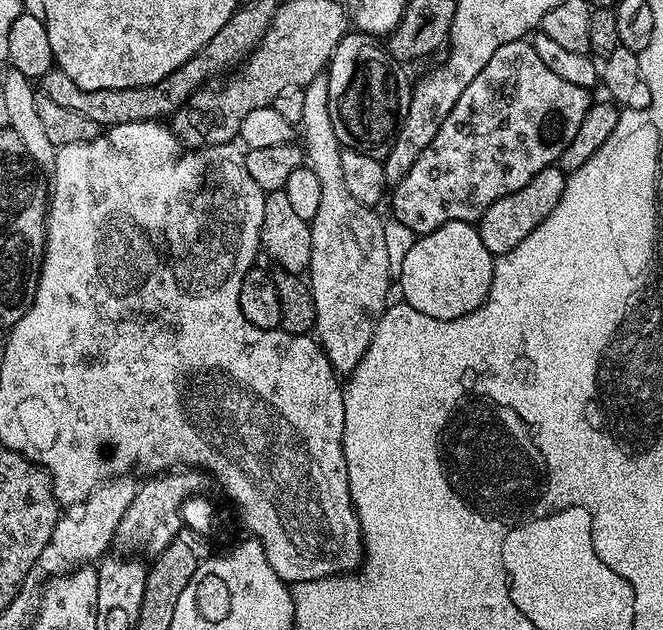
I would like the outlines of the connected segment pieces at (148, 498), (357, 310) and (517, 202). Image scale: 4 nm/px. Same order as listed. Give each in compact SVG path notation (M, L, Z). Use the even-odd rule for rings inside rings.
M169 470L163 474L153 475L145 484L141 483L136 490L134 502L126 506L126 514L122 514L122 520L116 527L114 537L117 549L137 548L140 552L145 552L148 558L155 558L159 552L166 550L172 540L181 535L183 525L182 510L183 502L186 498L201 491L205 473L199 470Z
M327 75L315 76L303 88L302 118L299 131L304 131L302 147L306 157L306 166L317 175L318 186L321 187L318 212L310 221L312 229L312 257L306 273L310 281L314 310L316 311L315 335L323 348L330 366L337 374L351 374L362 360L362 354L370 346L370 338L374 334L376 324L384 316L384 309L389 307L388 278L391 268L386 256L383 219L375 216L373 209L367 204L360 204L350 190L346 190L346 178L342 178L342 145L338 142L338 134L334 134L334 122L330 122L330 90Z
M544 168L538 174L534 174L534 178L530 178L530 182L522 186L522 190L514 190L514 194L498 198L498 202L494 202L480 215L478 231L482 238L482 246L486 246L486 250L490 250L493 257L514 250L514 246L518 246L518 242L522 242L526 234L533 232L550 214L550 210L554 210L554 206L562 198L565 179L566 173L563 168Z

